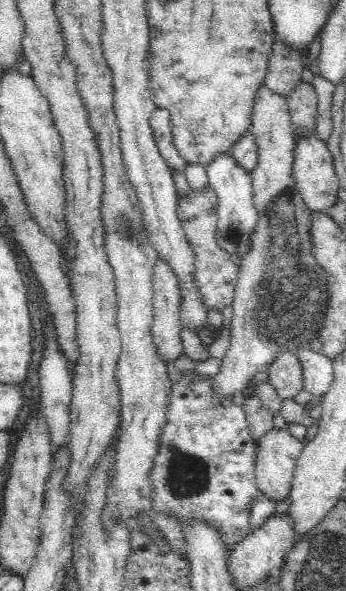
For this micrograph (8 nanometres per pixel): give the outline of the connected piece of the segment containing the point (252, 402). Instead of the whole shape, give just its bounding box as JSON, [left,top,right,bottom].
[241,377,273,441]

